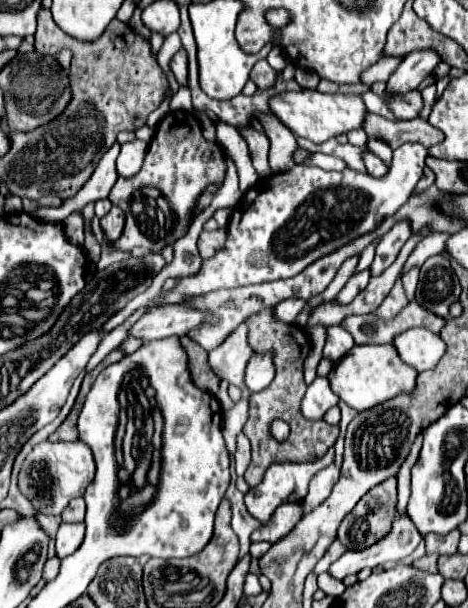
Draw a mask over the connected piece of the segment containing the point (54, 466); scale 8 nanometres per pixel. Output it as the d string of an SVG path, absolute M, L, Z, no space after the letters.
M42 442L28 454L18 484L20 490L32 500L38 514L60 514L72 498L84 494L94 474L94 456L84 442Z

